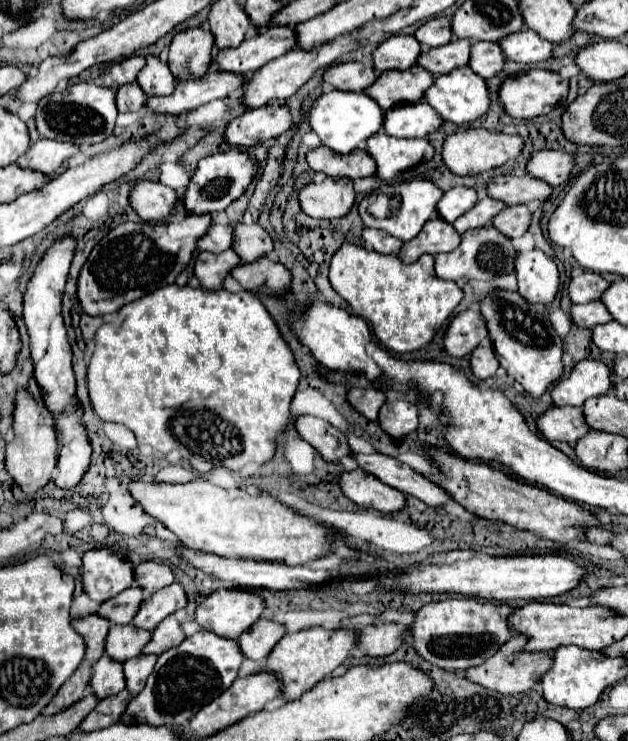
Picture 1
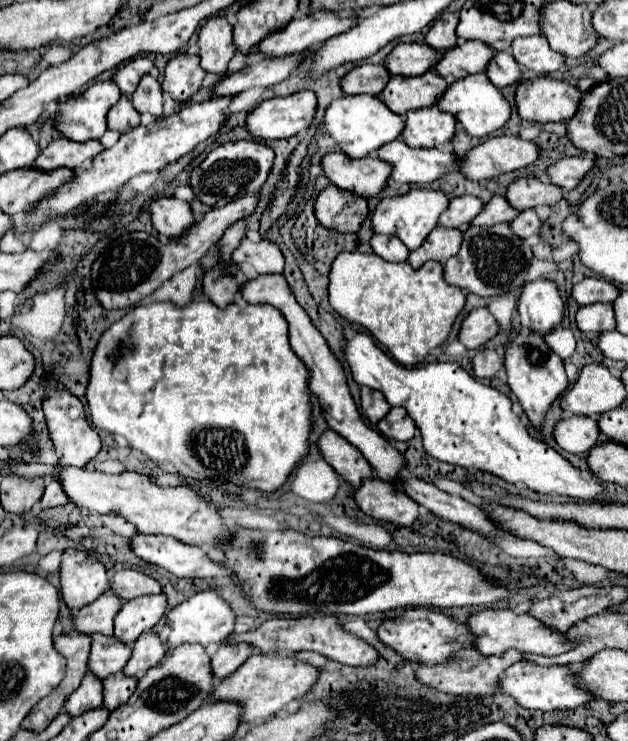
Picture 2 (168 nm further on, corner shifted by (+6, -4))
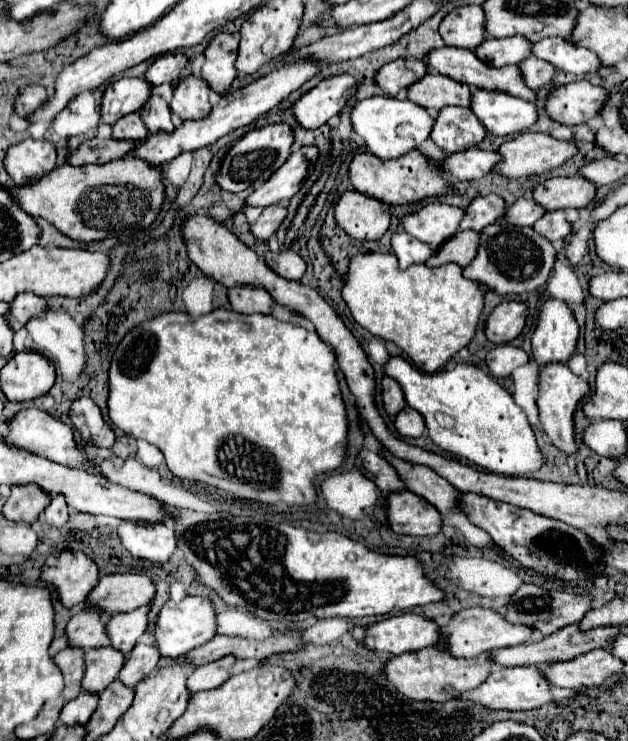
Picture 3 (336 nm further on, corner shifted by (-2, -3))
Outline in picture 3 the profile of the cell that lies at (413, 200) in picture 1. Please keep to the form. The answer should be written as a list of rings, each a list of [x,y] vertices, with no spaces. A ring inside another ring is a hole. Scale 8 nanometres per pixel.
[[[428,203],[420,207],[416,213],[410,213],[402,219],[402,227],[416,239],[438,249],[444,245],[460,225],[464,211],[444,203]]]

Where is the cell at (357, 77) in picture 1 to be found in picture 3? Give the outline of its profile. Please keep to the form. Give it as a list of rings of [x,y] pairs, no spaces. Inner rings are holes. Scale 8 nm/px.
[[[396,59],[388,65],[384,65],[378,75],[376,81],[382,89],[384,95],[396,95],[400,89],[410,87],[412,83],[416,83],[418,79],[424,77],[424,73],[428,73],[428,65],[424,61],[408,61],[408,59]]]

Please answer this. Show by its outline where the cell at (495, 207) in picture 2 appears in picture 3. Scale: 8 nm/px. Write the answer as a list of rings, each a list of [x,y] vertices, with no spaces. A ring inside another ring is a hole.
[[[516,201],[506,211],[506,221],[512,225],[534,225],[546,213],[536,201]]]

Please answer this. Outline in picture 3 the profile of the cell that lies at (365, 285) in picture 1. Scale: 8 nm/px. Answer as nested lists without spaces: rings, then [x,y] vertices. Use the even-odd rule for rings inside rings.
[[[392,253],[356,255],[350,261],[348,281],[342,289],[342,299],[346,301],[356,323],[360,323],[364,329],[380,339],[394,341],[416,363],[416,367],[424,369],[426,373],[436,373],[454,353],[458,353],[474,339],[484,309],[484,293],[480,291],[480,285],[466,279],[456,263],[448,263],[436,269],[430,269],[426,265],[412,265],[402,271],[398,267],[396,255]]]

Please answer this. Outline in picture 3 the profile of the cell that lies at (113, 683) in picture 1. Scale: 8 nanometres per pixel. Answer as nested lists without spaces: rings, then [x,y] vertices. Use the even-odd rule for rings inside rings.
[[[80,693],[74,701],[66,703],[60,713],[60,721],[64,725],[86,725],[98,705],[98,695]]]

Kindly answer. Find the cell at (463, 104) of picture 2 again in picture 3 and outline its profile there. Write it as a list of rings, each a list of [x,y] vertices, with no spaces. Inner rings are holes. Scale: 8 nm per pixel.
[[[472,89],[470,109],[480,117],[490,133],[500,137],[524,133],[538,121],[538,109],[534,103],[504,95],[502,91]]]

